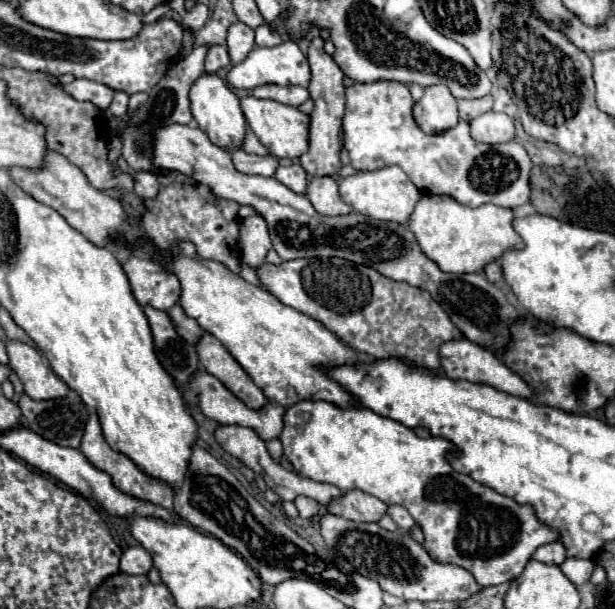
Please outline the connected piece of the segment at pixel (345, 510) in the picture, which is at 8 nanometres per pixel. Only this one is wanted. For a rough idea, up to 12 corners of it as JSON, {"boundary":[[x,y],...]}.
{"boundary":[[348,491],[328,505],[350,521],[378,523],[388,505],[364,491]]}

